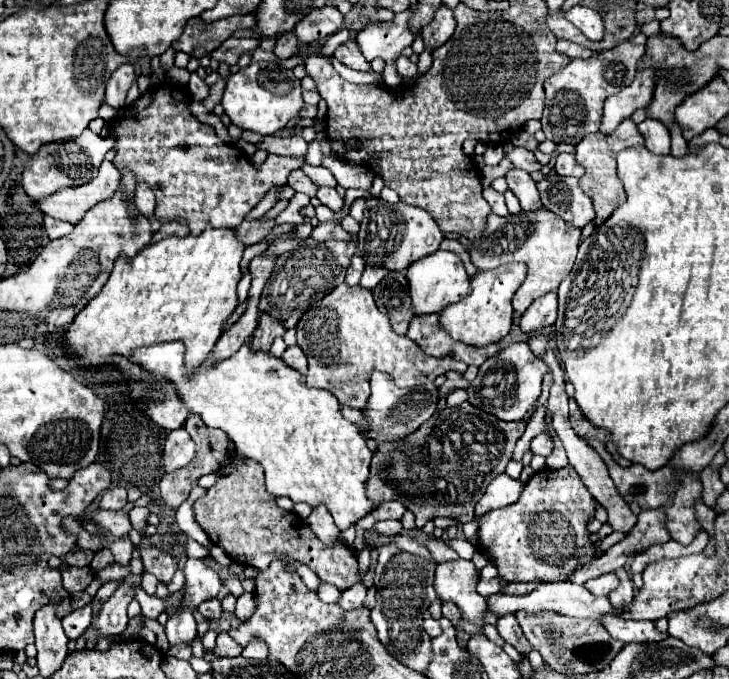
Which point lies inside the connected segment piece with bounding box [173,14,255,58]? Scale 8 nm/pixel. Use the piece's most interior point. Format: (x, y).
(198, 39)

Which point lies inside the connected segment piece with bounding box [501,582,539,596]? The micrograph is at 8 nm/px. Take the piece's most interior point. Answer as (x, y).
(516, 589)

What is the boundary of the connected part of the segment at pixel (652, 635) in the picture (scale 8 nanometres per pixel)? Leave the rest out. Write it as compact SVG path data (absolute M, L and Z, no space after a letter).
M603 616L601 624L609 628L609 632L623 642L635 642L635 644L649 644L649 642L661 642L667 638L667 632L659 632L655 628L655 622L637 622L637 620L625 620L619 616Z

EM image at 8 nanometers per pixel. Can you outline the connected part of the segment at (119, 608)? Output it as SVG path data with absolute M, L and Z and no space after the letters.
M131 574L129 580L123 580L123 584L113 592L113 596L103 604L99 616L93 620L93 626L83 634L85 640L99 632L107 632L111 636L121 634L127 628L127 604L135 598L135 586L141 586L143 576Z

